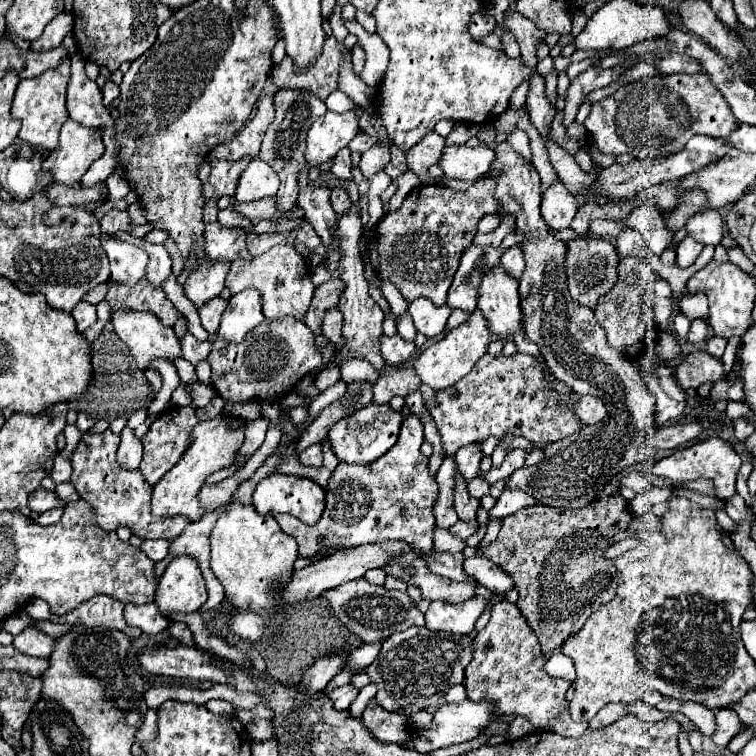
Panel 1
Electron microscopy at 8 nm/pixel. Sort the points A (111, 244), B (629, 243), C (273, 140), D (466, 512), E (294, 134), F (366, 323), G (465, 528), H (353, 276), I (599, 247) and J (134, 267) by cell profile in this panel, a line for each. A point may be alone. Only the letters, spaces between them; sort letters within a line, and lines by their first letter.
A J
B
C E
D
F H
G
I

